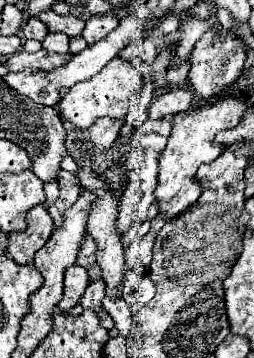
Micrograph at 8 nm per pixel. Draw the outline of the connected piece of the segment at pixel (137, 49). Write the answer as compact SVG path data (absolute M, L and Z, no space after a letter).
M140 39L140 41L132 41L132 45L124 47L120 51L122 59L140 59L144 63L152 63L156 57L156 47L150 39Z

